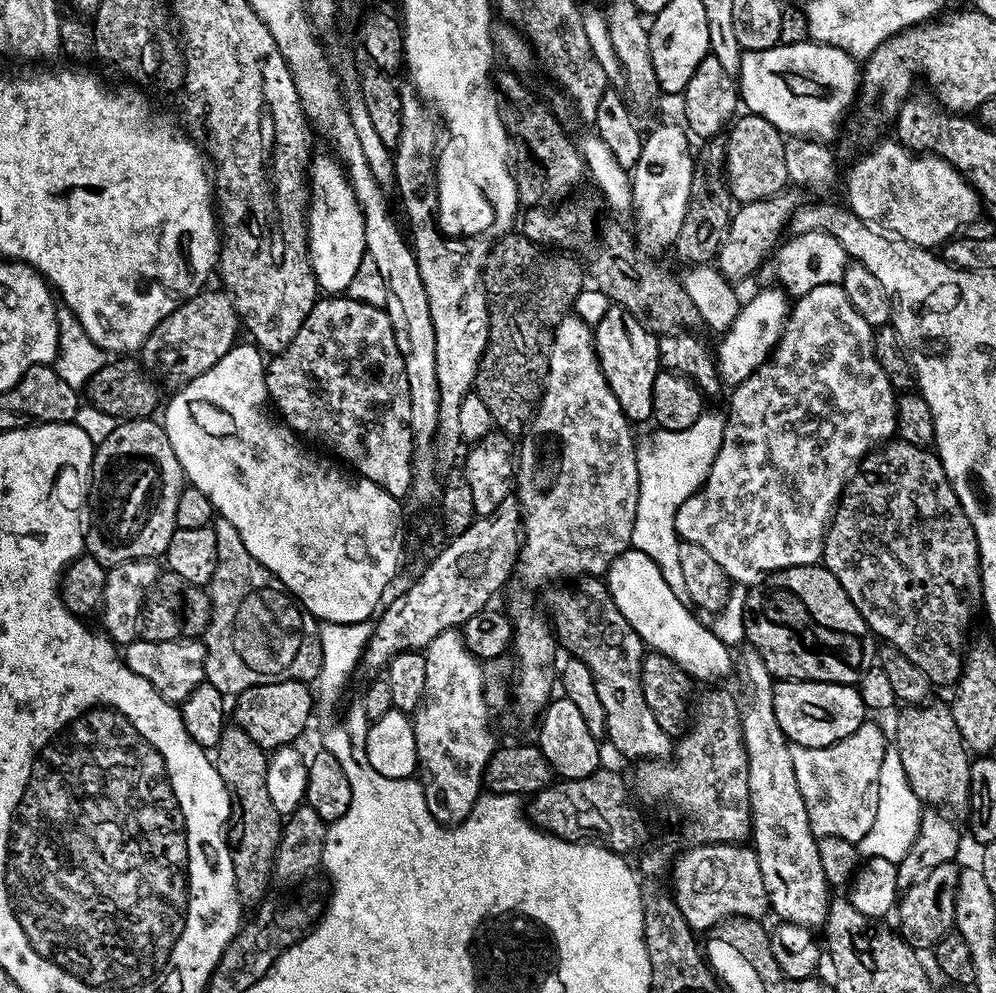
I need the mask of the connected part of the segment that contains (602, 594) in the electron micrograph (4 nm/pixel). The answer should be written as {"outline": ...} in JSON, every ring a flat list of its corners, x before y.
{"outline":[[581,576,571,582,557,583,544,594,543,607,557,641,563,647,565,644,575,659,586,662,590,674,594,674,594,690,598,690,602,710,606,710,606,740,632,762,663,761,671,757,673,737,668,737,668,728,658,726,658,718,654,718,642,694,640,675,646,645,618,610,605,581,595,576]]}

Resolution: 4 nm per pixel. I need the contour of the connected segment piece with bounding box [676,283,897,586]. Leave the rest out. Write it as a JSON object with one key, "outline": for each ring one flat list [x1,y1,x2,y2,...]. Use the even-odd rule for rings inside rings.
{"outline":[[839,283,815,286,809,293,795,297,794,303,791,305,788,320,784,324,784,329,780,335,779,342,772,349,769,357,762,366,758,366,750,374,750,378,746,378,742,383,735,385,731,389,732,401,726,407,726,419,724,422,724,433,722,434,722,446,718,450,718,454,712,463,710,474,706,478,706,482,700,489,690,498,686,498,686,502,682,502,682,506,676,515,676,532,679,534,681,541,685,544,693,544,694,546,702,546,702,550,706,550,706,554,710,554,710,558,714,558,714,562,718,562,718,566,722,566,722,570,728,575,729,581,735,582,737,585,751,586,761,578,768,575,769,572,777,572,783,568,793,568,794,566,806,566,807,564,815,564,823,557,824,554,824,535,828,532,828,523,832,521,832,513,836,511,836,506,840,502,840,496,844,493,844,485,848,483,853,472,856,471,861,460,873,451,881,442,887,441,889,438,896,436,896,398,897,393,892,387,892,381,888,375,882,370,882,366,876,357,876,345,874,343,873,325,866,322,866,318,862,318,862,314,858,314,858,310,854,310,854,306,850,302,850,298,846,298,846,290]]}

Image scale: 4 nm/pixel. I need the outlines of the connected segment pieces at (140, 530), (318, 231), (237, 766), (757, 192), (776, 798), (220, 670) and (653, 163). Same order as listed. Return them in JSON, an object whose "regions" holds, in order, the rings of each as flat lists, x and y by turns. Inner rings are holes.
{"regions":[[[159,419,126,420,112,427,116,428,105,434,104,441,95,445,92,454,90,519,84,533,87,555,98,558,105,566,163,557,177,530,178,498,186,486,178,454,174,454,174,446,170,446,170,438]],[[317,155,310,164,310,199,308,201,308,253,316,283,328,294,347,293,350,278,366,254,366,226,360,203,339,159]],[[229,723,222,730,222,738,214,749,214,763,232,803,232,814,228,825,228,848,234,862,236,892,241,905,256,906,265,899,268,887,273,887,272,867,280,841,282,815,270,802,266,788,269,753,246,730,236,723]],[[740,114,733,119,724,140,724,179,728,182,728,190,733,201,749,204,759,200,769,200,789,187,790,181,786,174,785,137,766,118,751,114]],[[748,646,744,649,740,660,738,656,738,674,740,670,748,687,748,709,743,709,742,727,744,748,748,751,748,785,752,803,750,844,756,850,756,864,762,874,771,911,777,912,783,923,820,930,828,917,830,885,822,870,822,858,818,858,818,837,812,832,806,802,802,802,802,790,798,790,798,778,794,778,790,742,774,718,774,677,766,670,766,662,762,662,755,648]],[[222,519,215,521,218,538,218,562,214,578,206,591,212,598,212,621,203,634,202,643,206,653,204,657,204,675,207,683,213,684,225,697,235,698,241,692,254,686,273,684,283,680,302,680,312,682,319,677,322,666,322,646,320,645,320,624,315,616,305,612,300,601,284,587,284,583,250,550,246,550,238,530,231,522]],[[664,124,647,133,642,155,631,173,632,212,636,216,634,239,637,247,648,256,675,245,689,204,695,163,691,151,688,152,689,135,681,125,678,126]]]}

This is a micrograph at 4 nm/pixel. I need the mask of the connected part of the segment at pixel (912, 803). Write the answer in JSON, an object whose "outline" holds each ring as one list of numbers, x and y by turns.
{"outline":[[894,750,885,751,882,758,882,770,878,770,878,814,874,818,874,826,860,839,858,851,864,858,886,858,890,862,899,865,902,858,906,858,906,850,914,842,914,838,920,832,920,814,922,802,914,794,910,782,906,778,906,770,902,770,902,758]]}

